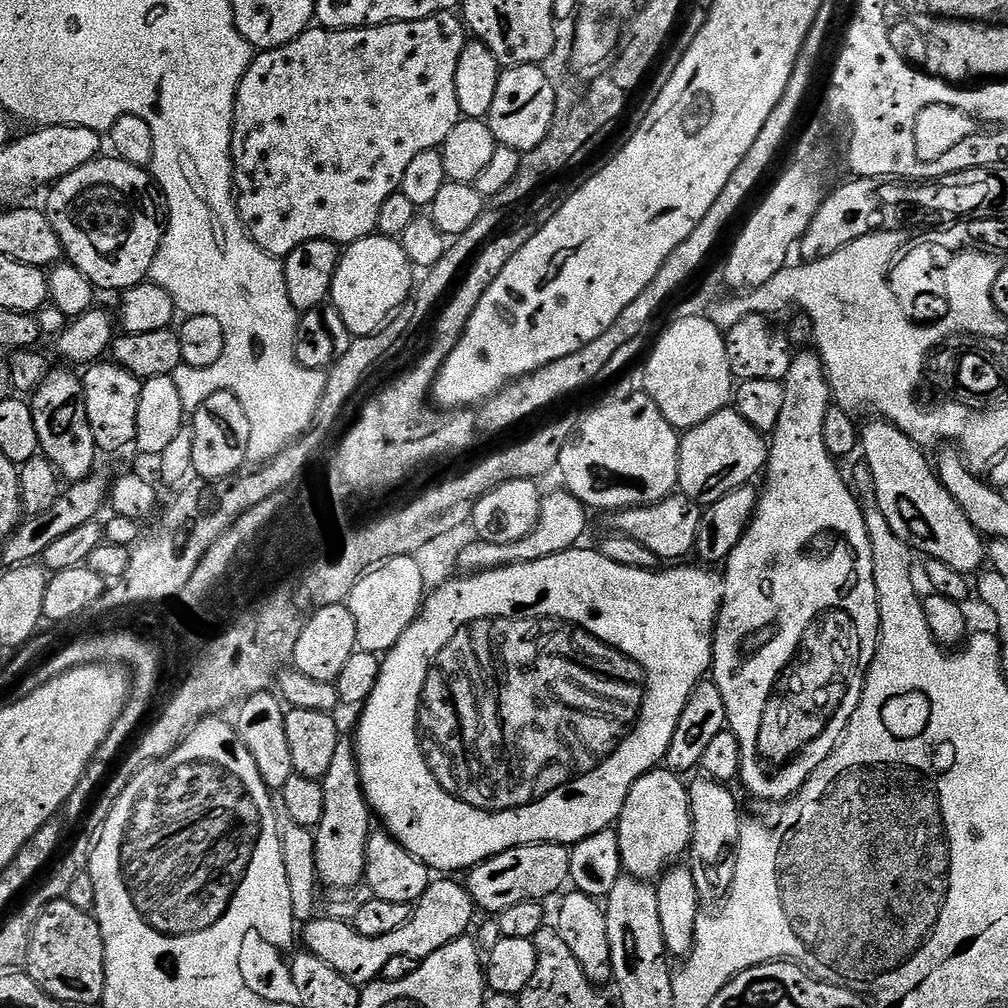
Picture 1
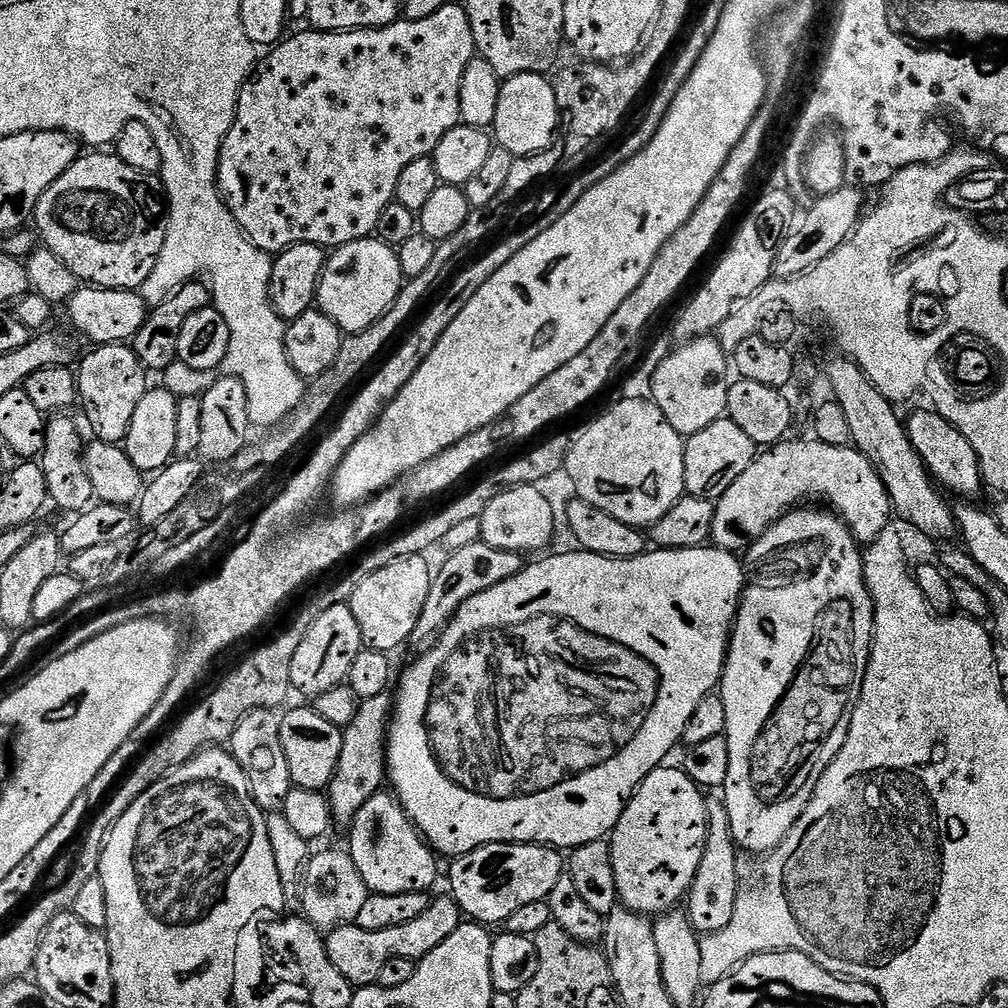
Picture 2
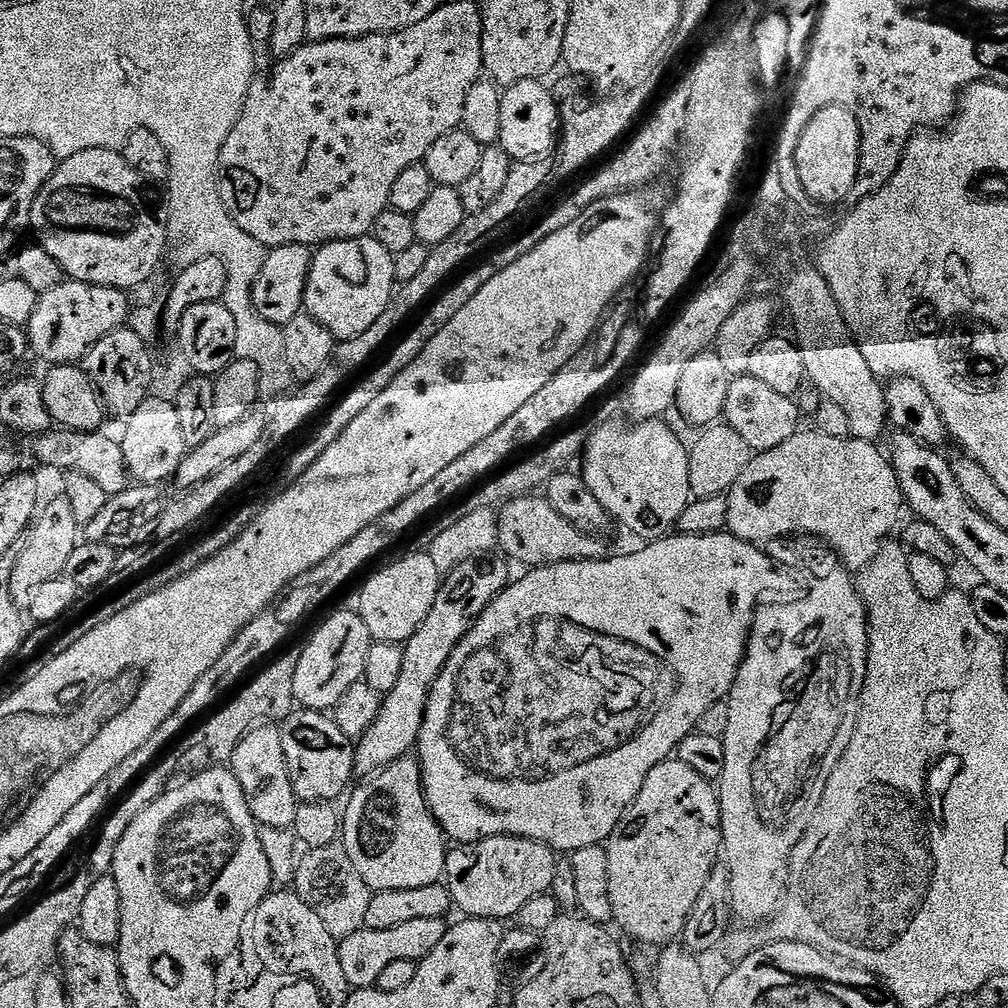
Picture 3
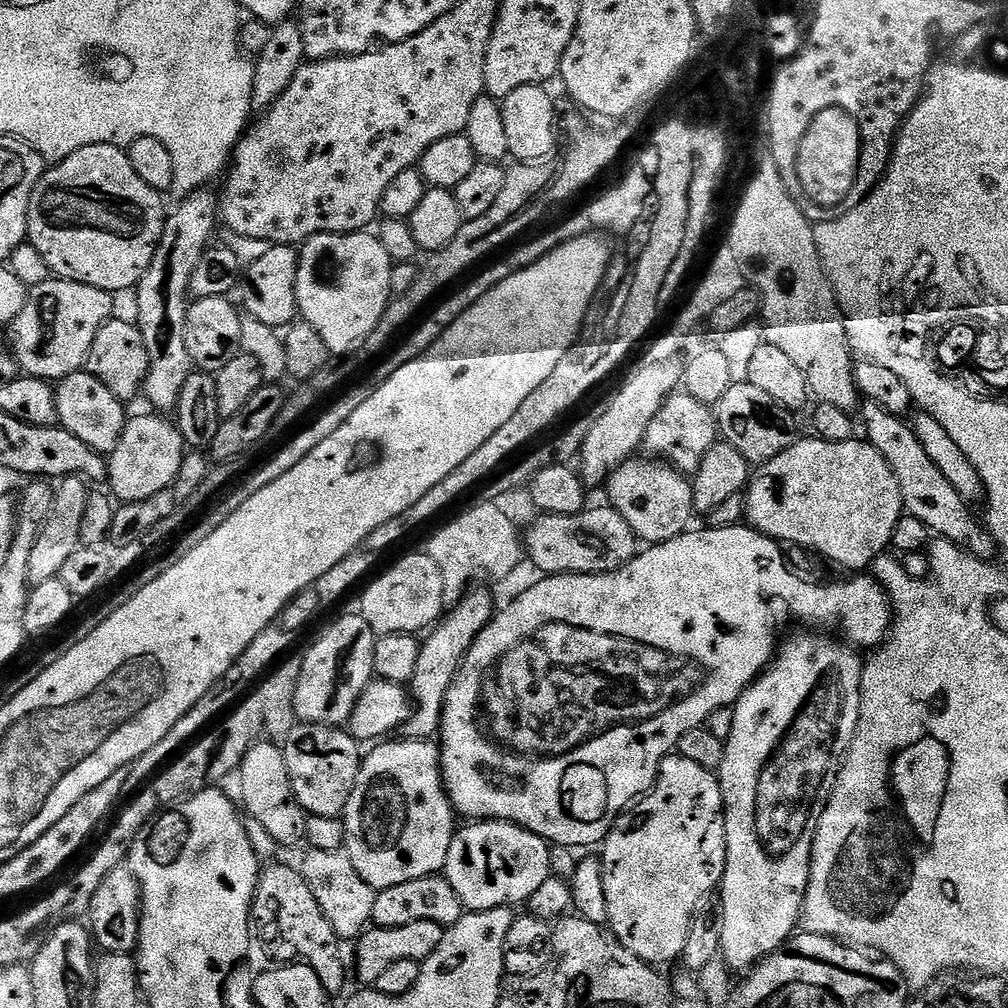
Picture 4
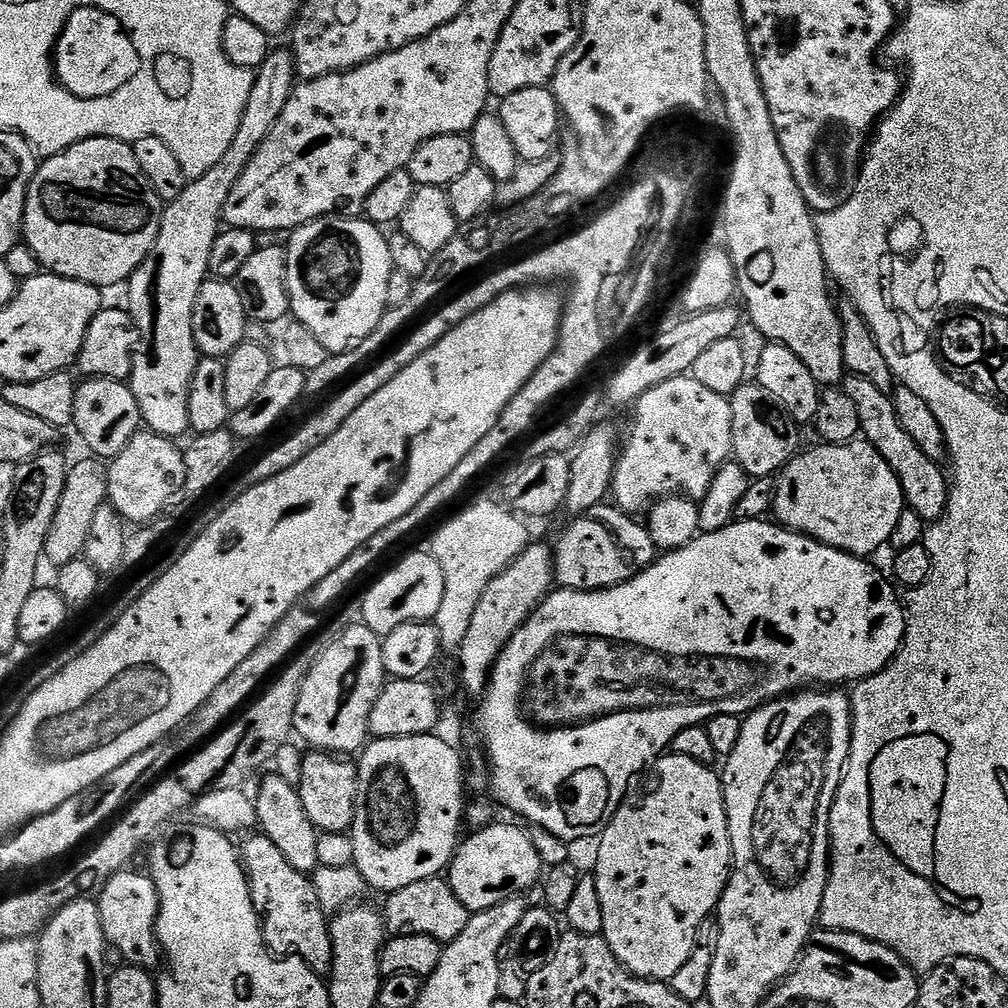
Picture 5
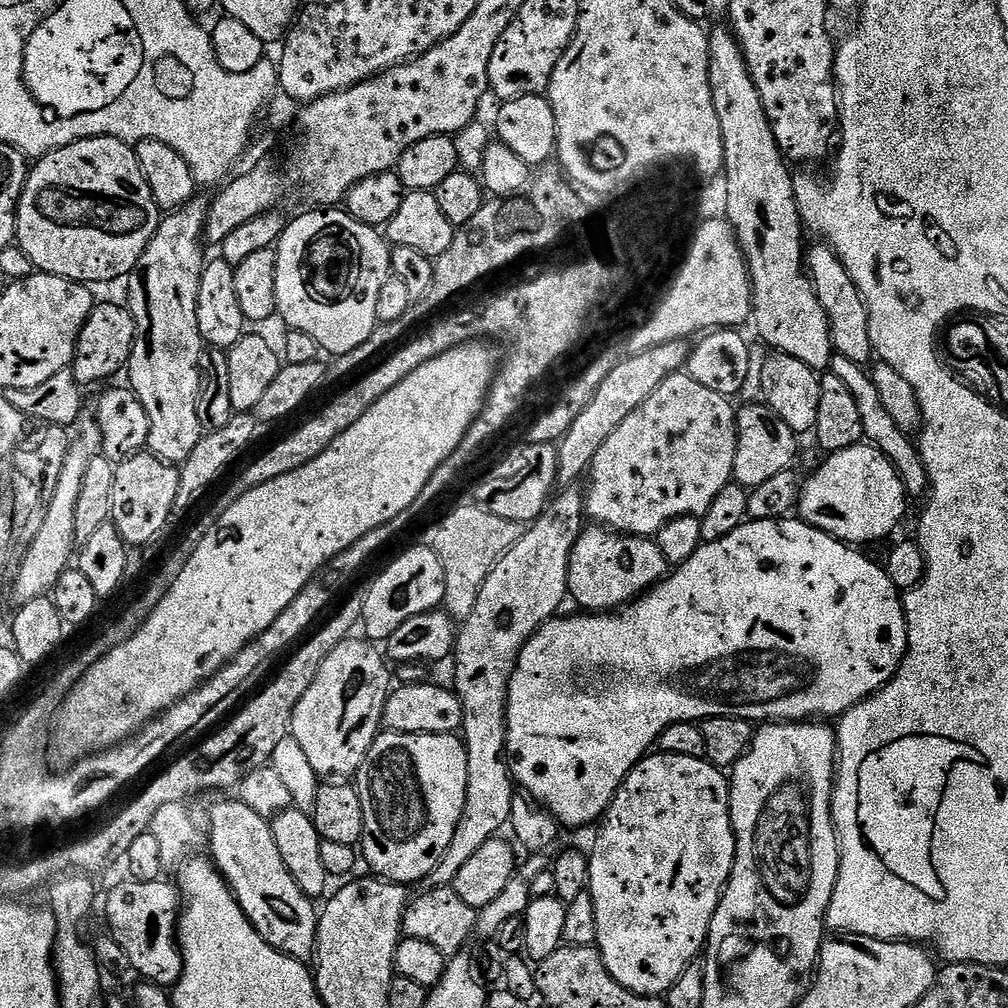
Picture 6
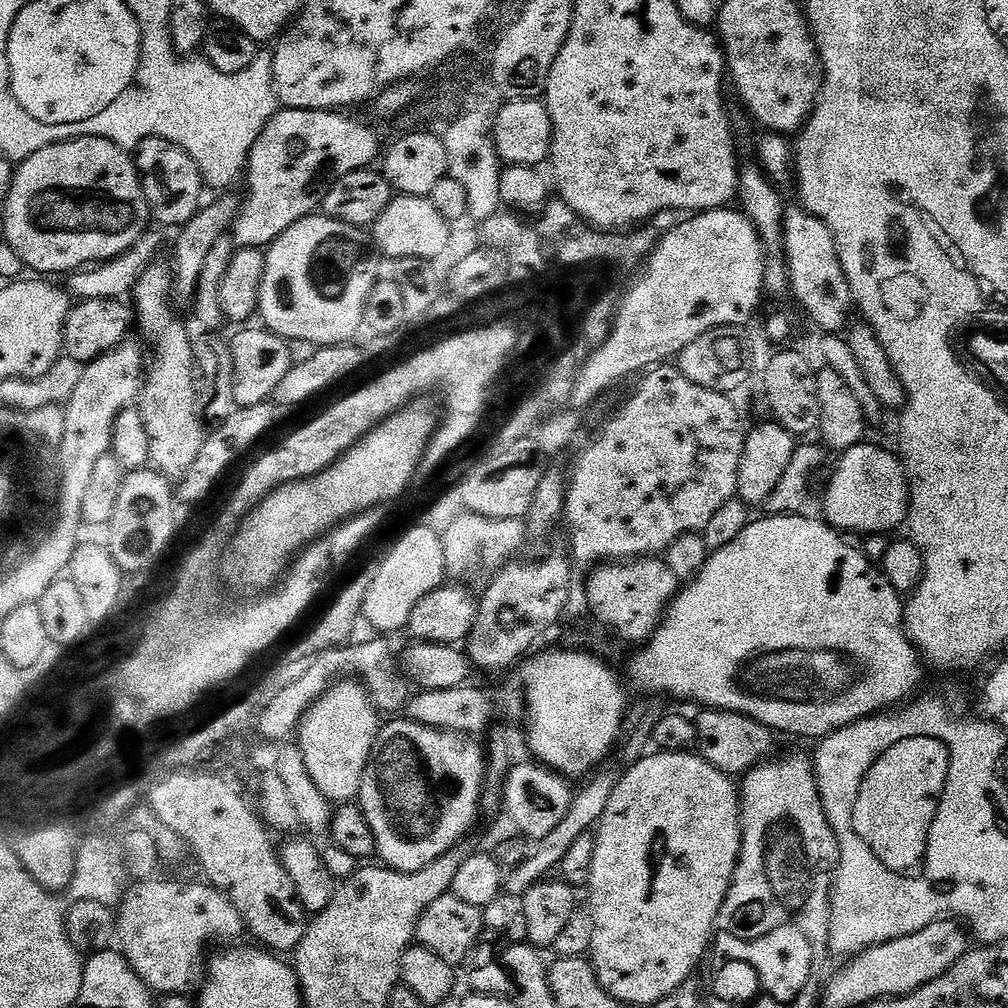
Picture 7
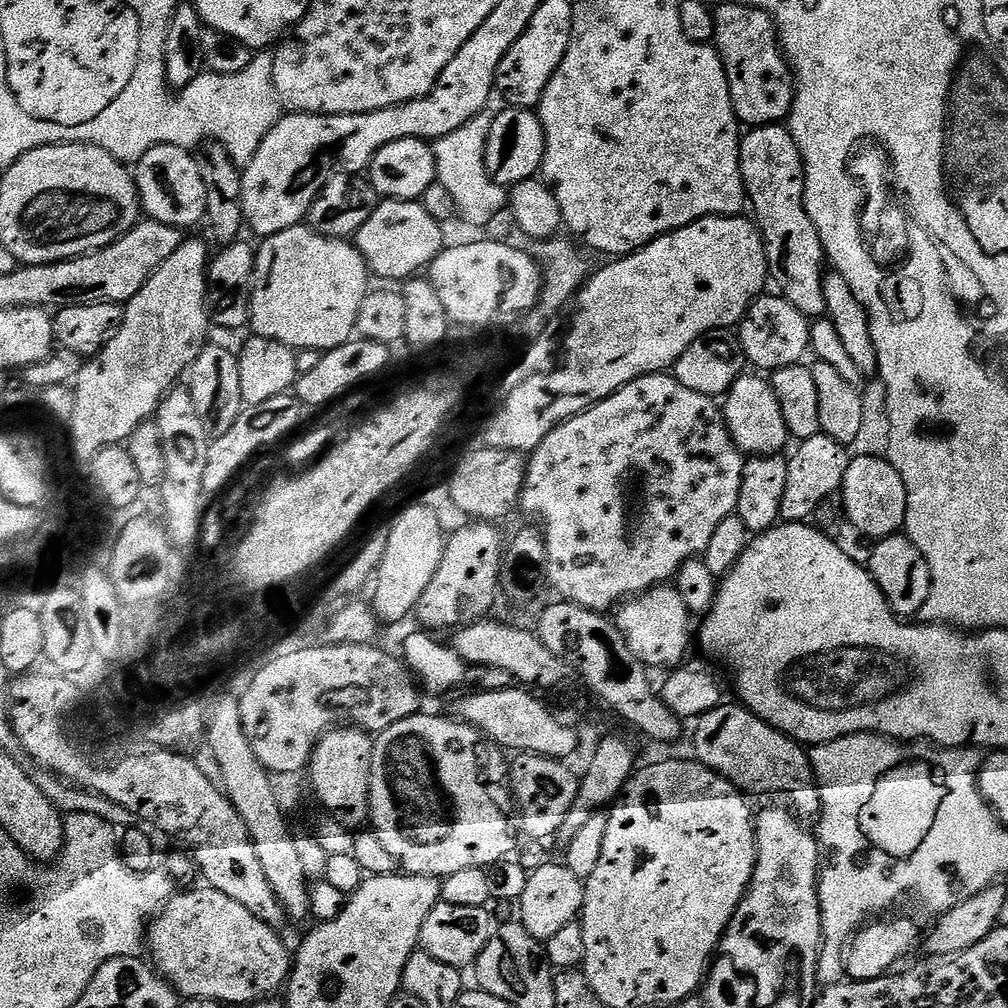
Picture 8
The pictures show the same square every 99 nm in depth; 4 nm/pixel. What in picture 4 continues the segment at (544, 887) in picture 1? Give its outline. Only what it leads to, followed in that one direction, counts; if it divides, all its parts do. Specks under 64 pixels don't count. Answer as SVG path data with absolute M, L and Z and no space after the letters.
M482 820L467 826L453 836L442 873L467 911L485 912L523 905L552 875L552 848L538 834L505 820Z

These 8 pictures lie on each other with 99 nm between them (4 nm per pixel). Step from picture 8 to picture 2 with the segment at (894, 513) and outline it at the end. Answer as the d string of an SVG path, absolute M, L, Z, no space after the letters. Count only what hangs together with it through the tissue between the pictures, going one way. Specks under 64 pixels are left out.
M785 438L779 444L771 445L770 450L761 451L756 460L750 462L750 466L746 466L746 471L739 478L734 478L734 486L730 486L726 494L722 494L720 499L715 501L711 543L728 552L743 553L751 548L758 538L762 538L762 534L766 534L766 530L777 524L788 511L803 505L807 501L804 500L807 496L812 502L825 500L820 502L843 519L861 545L868 546L879 541L876 539L887 530L888 523L894 520L894 513L892 499L888 497L888 488L876 473L875 466L855 446L826 446L815 438L792 439Z

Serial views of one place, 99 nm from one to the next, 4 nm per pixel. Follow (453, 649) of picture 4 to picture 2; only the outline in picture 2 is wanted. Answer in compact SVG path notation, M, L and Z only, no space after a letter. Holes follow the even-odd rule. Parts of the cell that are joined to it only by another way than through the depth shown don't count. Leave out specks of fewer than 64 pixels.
M483 542L457 548L450 556L452 557L441 568L437 567L435 569L432 577L432 585L430 586L430 594L426 594L426 606L418 618L418 626L414 626L414 630L412 631L410 644L411 647L416 647L416 650L427 650L431 648L439 640L444 627L454 618L456 611L470 598L474 598L474 594L482 594L482 590L490 590L490 586L498 586L498 582L506 582L506 578L518 574L526 567L525 557L521 553L499 552L494 546ZM391 695L375 696L359 701L354 718L343 729L342 755L338 758L338 770L328 783L326 795L332 807L332 819L337 825L351 825L352 820L366 802L386 784L388 770L388 729L394 711Z

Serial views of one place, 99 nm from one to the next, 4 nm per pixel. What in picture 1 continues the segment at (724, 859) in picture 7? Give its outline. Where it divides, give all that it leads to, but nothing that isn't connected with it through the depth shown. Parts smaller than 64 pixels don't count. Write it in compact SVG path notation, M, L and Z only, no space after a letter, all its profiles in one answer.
M653 770L647 772L634 786L630 786L630 794L626 794L626 802L622 806L622 814L618 821L616 833L620 843L620 863L623 871L640 880L655 881L664 875L679 858L689 851L692 842L692 815L688 801L688 789L685 781L671 770Z

